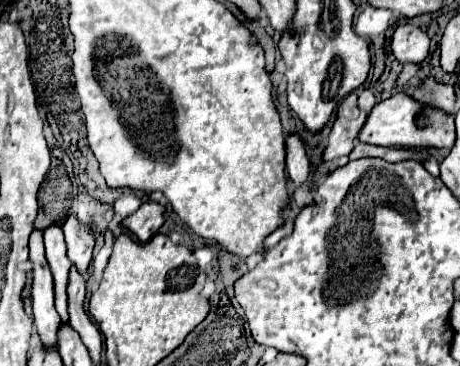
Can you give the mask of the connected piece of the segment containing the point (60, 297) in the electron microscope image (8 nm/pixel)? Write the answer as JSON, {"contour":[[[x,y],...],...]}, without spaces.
{"contour":[[[51,225],[45,229],[45,249],[47,249],[47,261],[55,279],[55,307],[61,315],[61,321],[67,323],[67,283],[69,283],[69,269],[71,261],[65,255],[65,239],[63,229],[59,225]]]}

